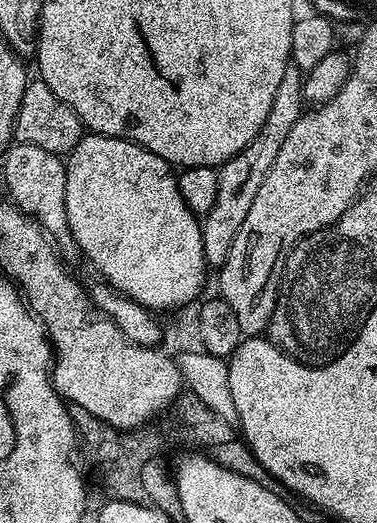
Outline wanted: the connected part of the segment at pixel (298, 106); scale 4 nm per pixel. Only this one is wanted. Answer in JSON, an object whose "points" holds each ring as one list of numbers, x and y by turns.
{"points":[[291,63,283,71,279,87,275,87,275,100,267,111,267,119,263,119,259,135,251,139,242,153,235,154,217,169,215,203,211,203,209,212,204,214,201,221,203,255,210,270,219,271,227,255,231,255,231,243,235,243,235,235,239,235,239,227,243,227,243,219,247,219,247,211,251,211,251,203,255,203,255,195,259,192,267,171,271,171,271,163,275,163,275,155,279,155,291,127,295,127,295,123,301,118,306,103,302,70]]}

